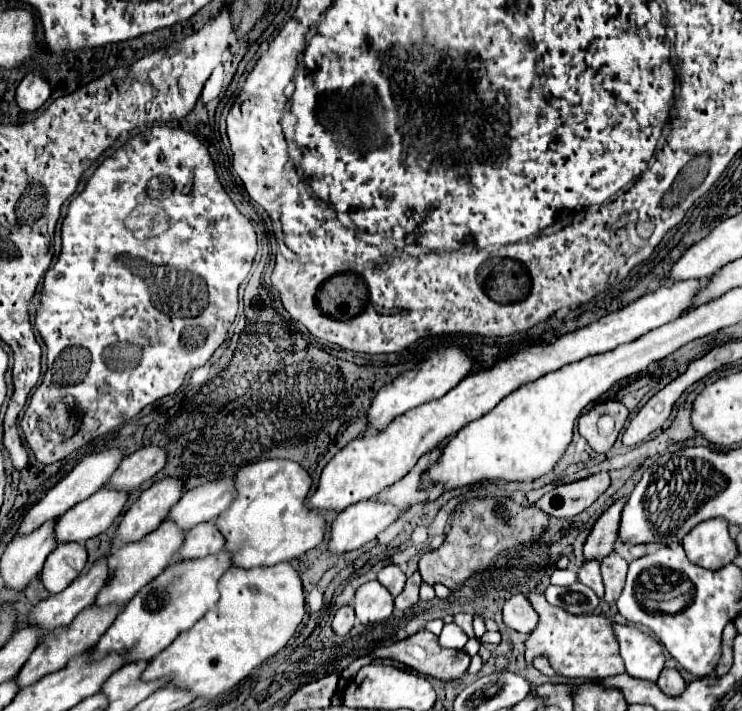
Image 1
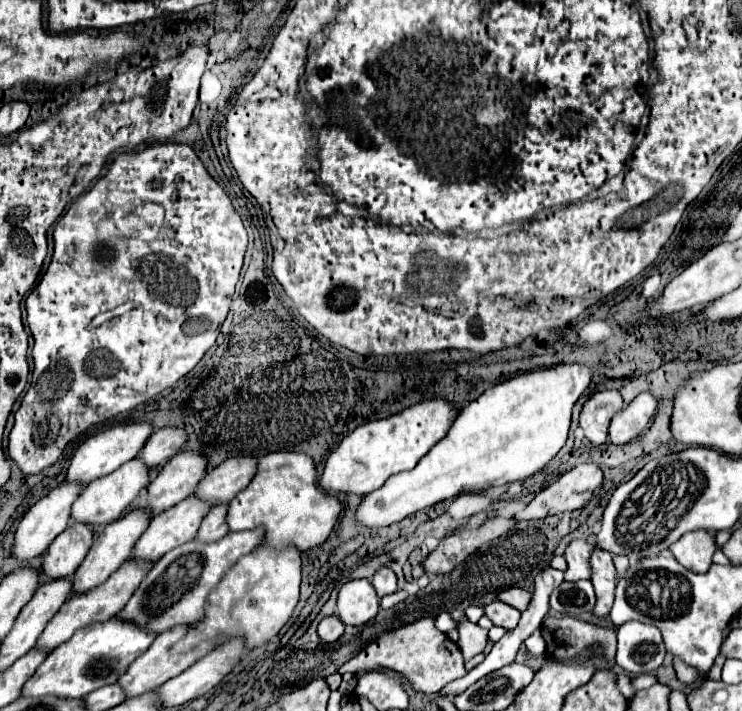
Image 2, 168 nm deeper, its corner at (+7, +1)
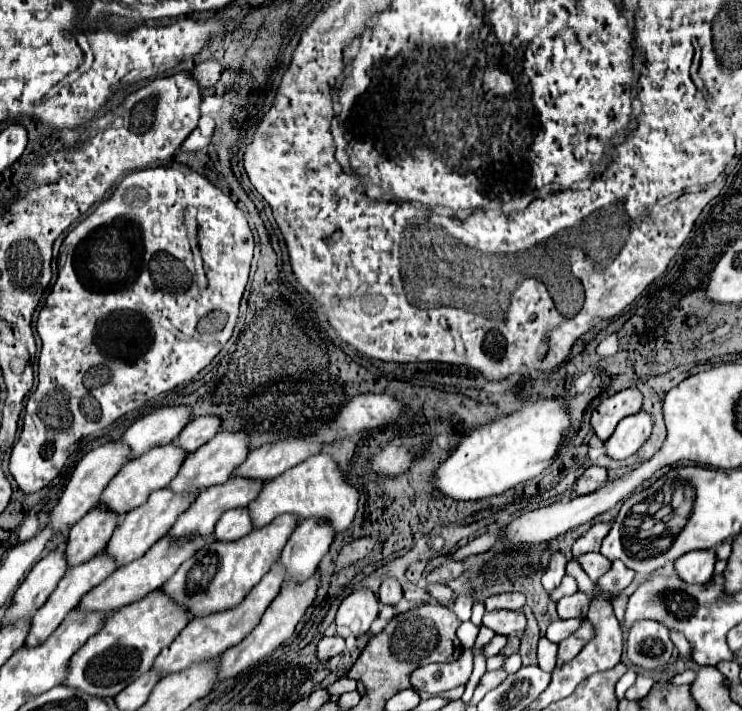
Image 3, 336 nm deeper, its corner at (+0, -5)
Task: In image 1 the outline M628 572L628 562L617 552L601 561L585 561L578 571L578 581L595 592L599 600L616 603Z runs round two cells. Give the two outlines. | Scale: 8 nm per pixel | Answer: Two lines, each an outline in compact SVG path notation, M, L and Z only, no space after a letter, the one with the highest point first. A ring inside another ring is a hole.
M613 552L600 561L600 571L604 582L604 601L616 603L626 583L628 562Z
M585 561L578 571L578 581L591 588L599 600L604 599L604 582L600 571L600 561Z

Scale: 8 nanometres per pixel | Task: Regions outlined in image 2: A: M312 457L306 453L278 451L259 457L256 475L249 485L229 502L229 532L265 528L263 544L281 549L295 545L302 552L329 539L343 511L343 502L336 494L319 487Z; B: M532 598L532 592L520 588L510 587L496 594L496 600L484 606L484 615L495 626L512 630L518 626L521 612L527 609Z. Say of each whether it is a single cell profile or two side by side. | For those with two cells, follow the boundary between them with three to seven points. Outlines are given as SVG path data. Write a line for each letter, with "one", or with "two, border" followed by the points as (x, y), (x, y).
A: one
B: two, border (496, 600), (501, 600), (520, 612)

